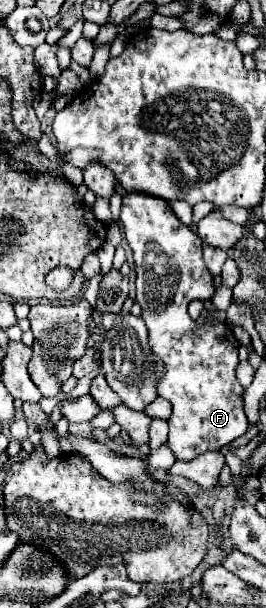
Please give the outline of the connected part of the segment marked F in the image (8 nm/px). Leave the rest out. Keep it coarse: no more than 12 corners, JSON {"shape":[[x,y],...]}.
{"shape":[[160,198],[120,222],[178,460],[248,430],[238,340],[198,326],[202,242]]}

